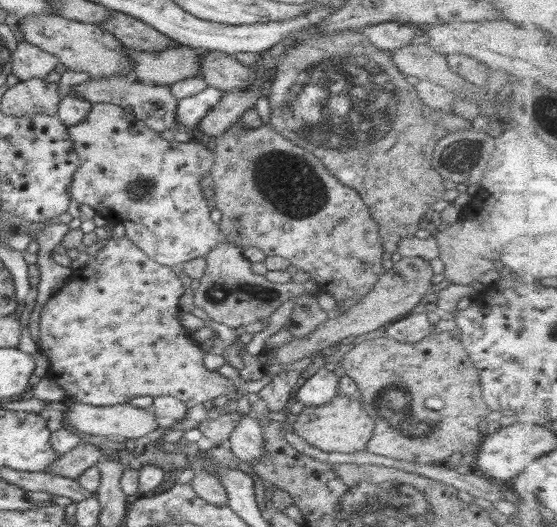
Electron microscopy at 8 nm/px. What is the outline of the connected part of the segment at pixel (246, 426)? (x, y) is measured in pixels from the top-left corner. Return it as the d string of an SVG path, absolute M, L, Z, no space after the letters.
M243 415L239 417L238 424L232 434L230 434L229 441L231 443L231 450L234 455L242 461L248 463L255 463L255 461L262 460L264 456L264 437L260 421Z

